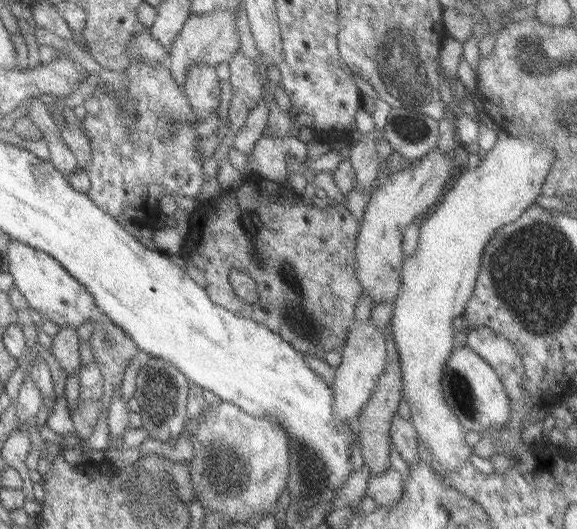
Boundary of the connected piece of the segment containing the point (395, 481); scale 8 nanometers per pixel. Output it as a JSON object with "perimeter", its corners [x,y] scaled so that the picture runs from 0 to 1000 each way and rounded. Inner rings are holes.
{"perimeter":[[[679,883],[659,898],[641,898],[636,913],[634,934],[655,957],[676,958],[693,947],[700,904]]]}

